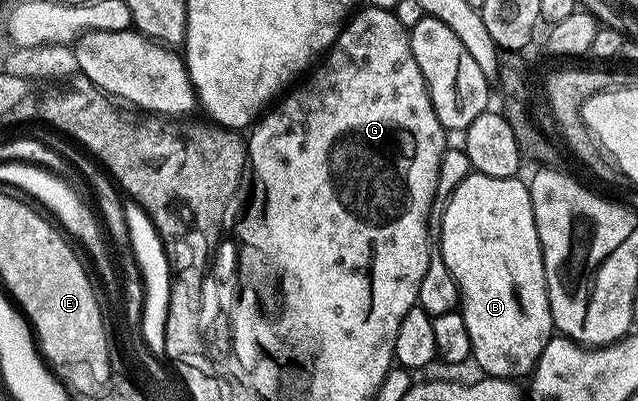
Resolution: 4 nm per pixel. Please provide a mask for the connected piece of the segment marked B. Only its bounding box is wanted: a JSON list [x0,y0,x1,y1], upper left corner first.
[440,172,555,380]

